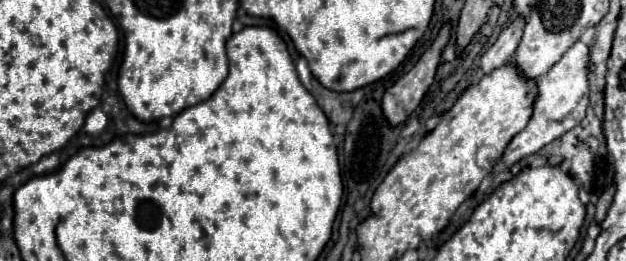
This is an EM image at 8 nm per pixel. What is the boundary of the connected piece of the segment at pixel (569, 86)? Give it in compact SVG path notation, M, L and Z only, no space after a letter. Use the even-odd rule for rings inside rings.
M576 41L564 55L562 59L544 75L540 77L538 83L538 97L532 105L532 117L526 125L524 131L520 131L506 147L502 155L502 163L506 167L512 167L520 159L534 155L540 151L544 145L552 143L554 139L562 137L566 131L576 127L580 119L584 119L586 109L590 105L590 89L588 89L588 47L582 41ZM574 115L576 121L562 121L564 117Z

